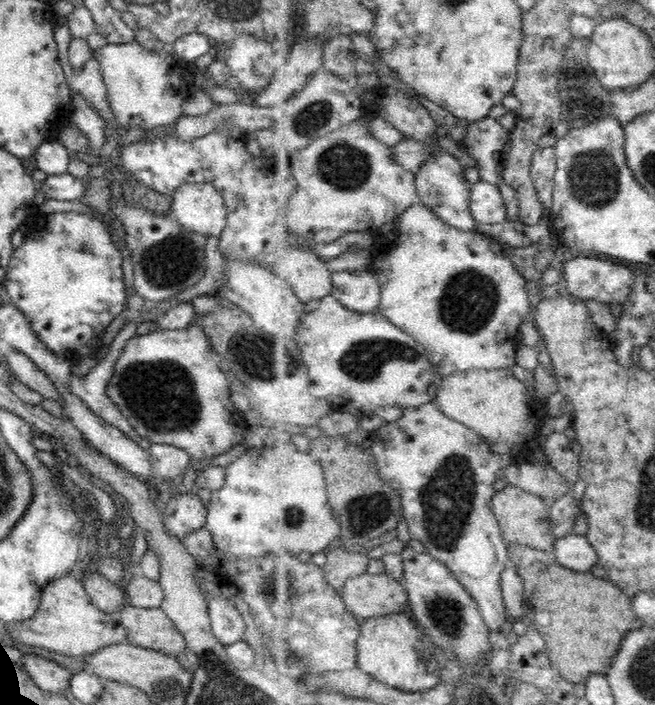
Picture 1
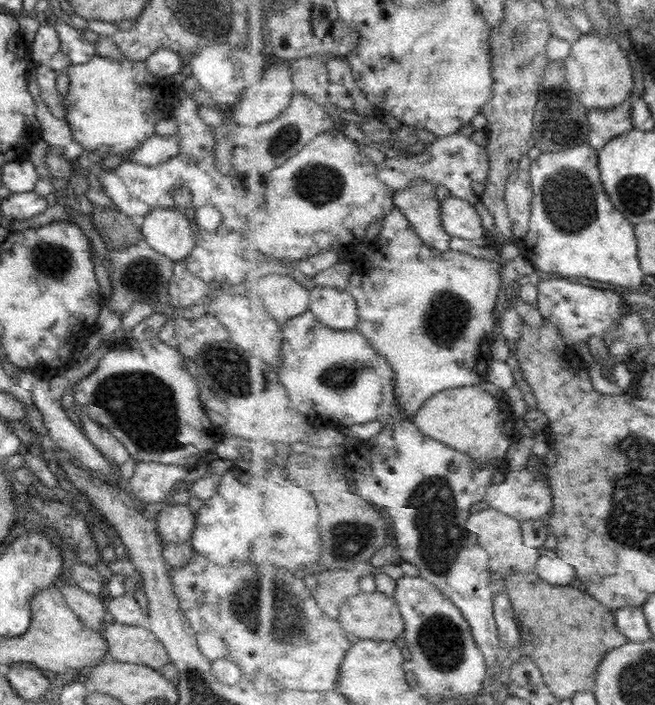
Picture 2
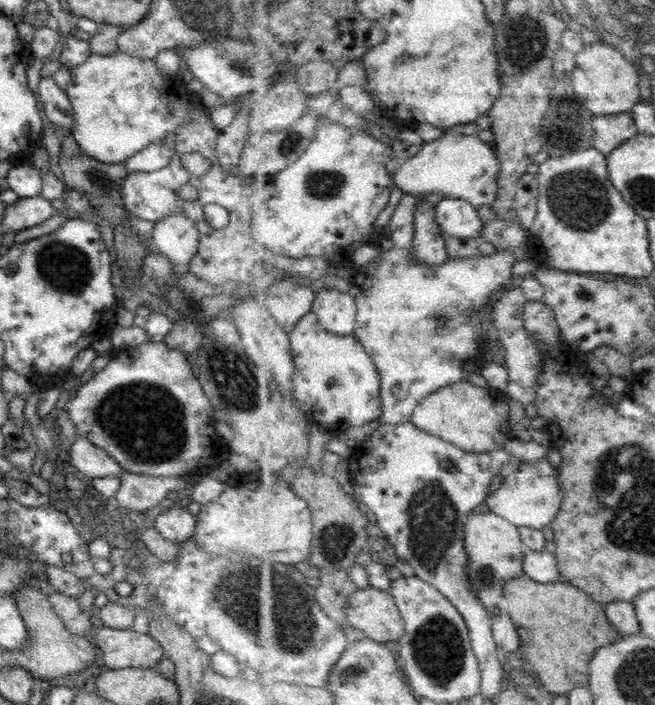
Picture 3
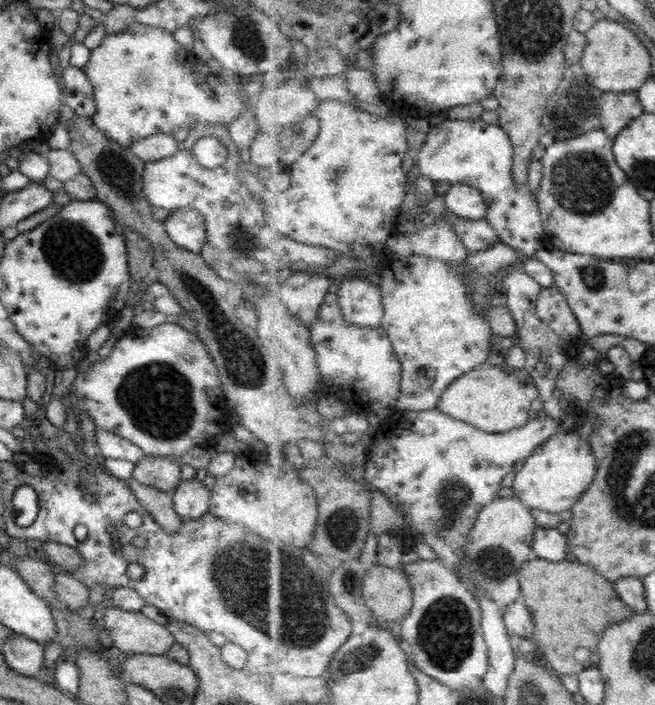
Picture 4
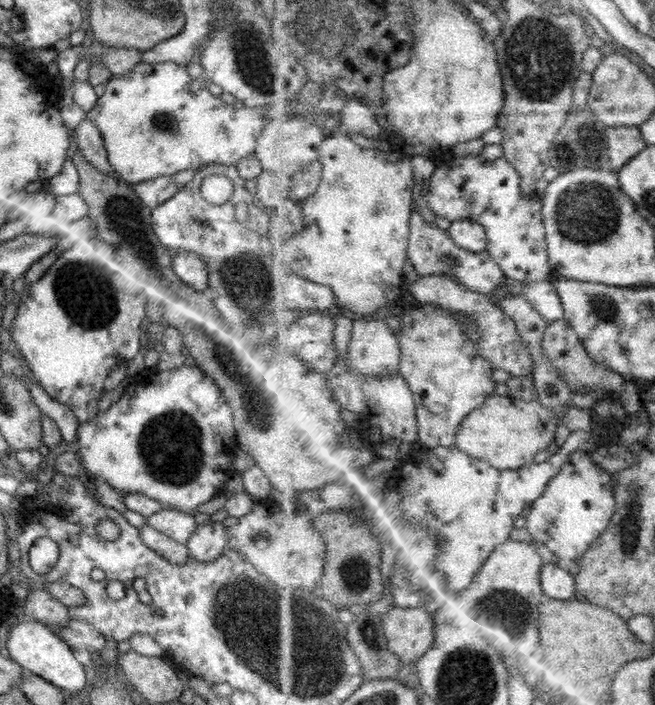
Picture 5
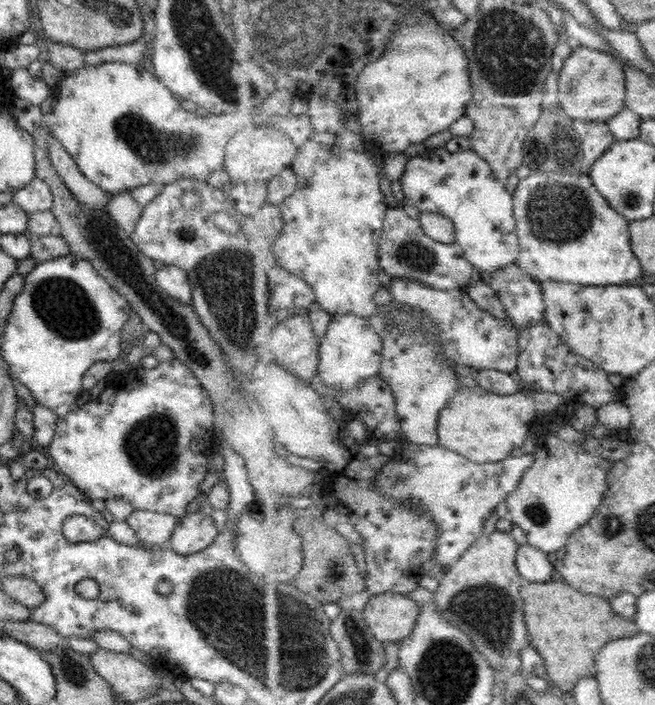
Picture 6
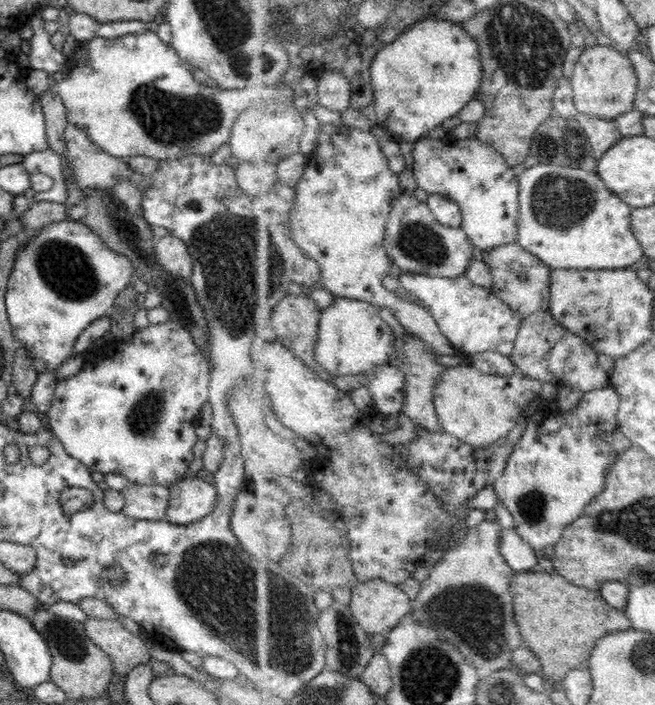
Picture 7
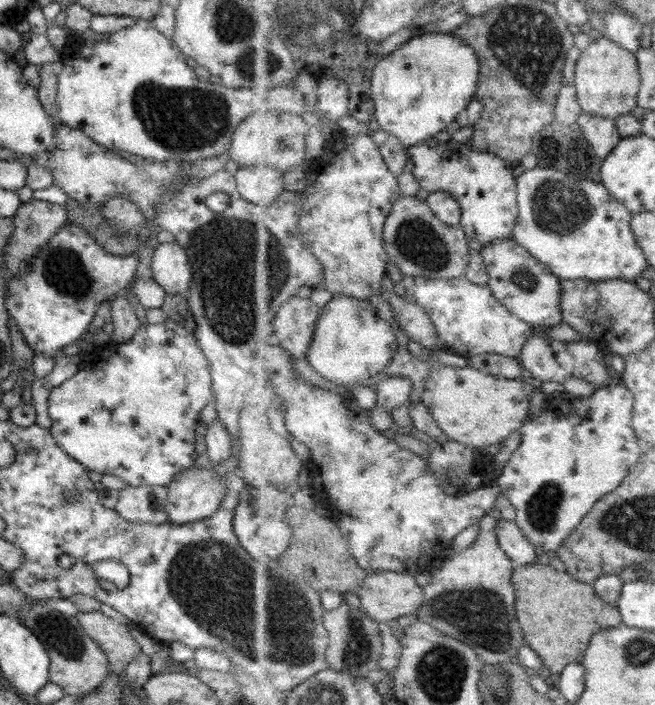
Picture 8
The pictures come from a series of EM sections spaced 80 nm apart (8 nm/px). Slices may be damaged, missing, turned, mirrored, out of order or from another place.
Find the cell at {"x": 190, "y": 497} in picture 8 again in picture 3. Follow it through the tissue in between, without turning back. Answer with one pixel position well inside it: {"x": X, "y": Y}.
{"x": 176, "y": 524}

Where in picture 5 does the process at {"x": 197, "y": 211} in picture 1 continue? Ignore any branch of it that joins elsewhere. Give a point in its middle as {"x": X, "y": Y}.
{"x": 188, "y": 268}

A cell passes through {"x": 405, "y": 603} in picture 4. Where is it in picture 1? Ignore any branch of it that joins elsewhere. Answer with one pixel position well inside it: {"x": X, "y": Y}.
{"x": 369, "y": 596}

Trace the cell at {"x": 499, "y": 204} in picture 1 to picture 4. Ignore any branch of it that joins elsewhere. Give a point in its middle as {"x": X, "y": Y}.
{"x": 468, "y": 202}

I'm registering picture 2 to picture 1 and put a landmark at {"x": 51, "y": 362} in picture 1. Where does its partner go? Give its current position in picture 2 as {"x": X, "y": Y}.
{"x": 24, "y": 375}

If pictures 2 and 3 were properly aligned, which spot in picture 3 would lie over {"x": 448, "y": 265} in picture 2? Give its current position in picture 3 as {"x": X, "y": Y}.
{"x": 446, "y": 266}

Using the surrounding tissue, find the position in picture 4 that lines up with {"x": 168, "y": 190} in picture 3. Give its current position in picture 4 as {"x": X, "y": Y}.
{"x": 181, "y": 175}

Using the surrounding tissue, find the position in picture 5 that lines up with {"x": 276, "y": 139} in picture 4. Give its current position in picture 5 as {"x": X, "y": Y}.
{"x": 282, "y": 174}

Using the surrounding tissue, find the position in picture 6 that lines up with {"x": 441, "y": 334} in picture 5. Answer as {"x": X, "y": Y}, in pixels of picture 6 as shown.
{"x": 414, "y": 329}

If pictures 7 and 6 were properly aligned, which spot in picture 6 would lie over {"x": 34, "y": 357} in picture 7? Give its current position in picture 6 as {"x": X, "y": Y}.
{"x": 36, "y": 395}

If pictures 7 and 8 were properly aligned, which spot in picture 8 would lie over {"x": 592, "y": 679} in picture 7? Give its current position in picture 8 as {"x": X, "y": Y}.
{"x": 584, "y": 678}

